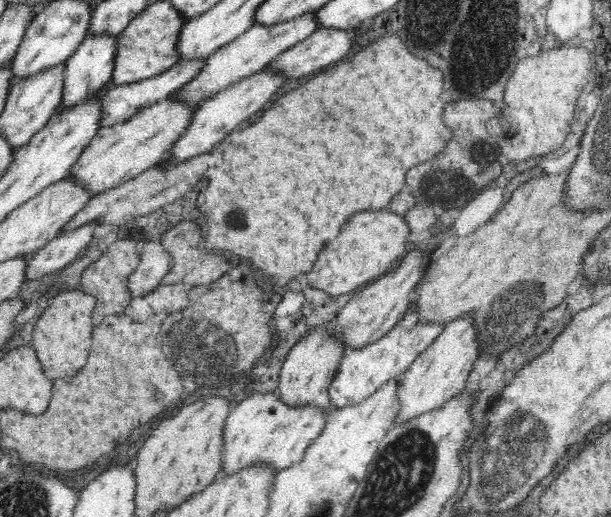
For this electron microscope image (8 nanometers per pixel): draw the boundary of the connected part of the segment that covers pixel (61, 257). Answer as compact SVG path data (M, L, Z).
M98 222L83 224L75 230L63 232L57 238L50 240L43 248L29 257L25 276L26 280L39 280L41 277L58 273L67 264L72 263L79 252L92 239Z

